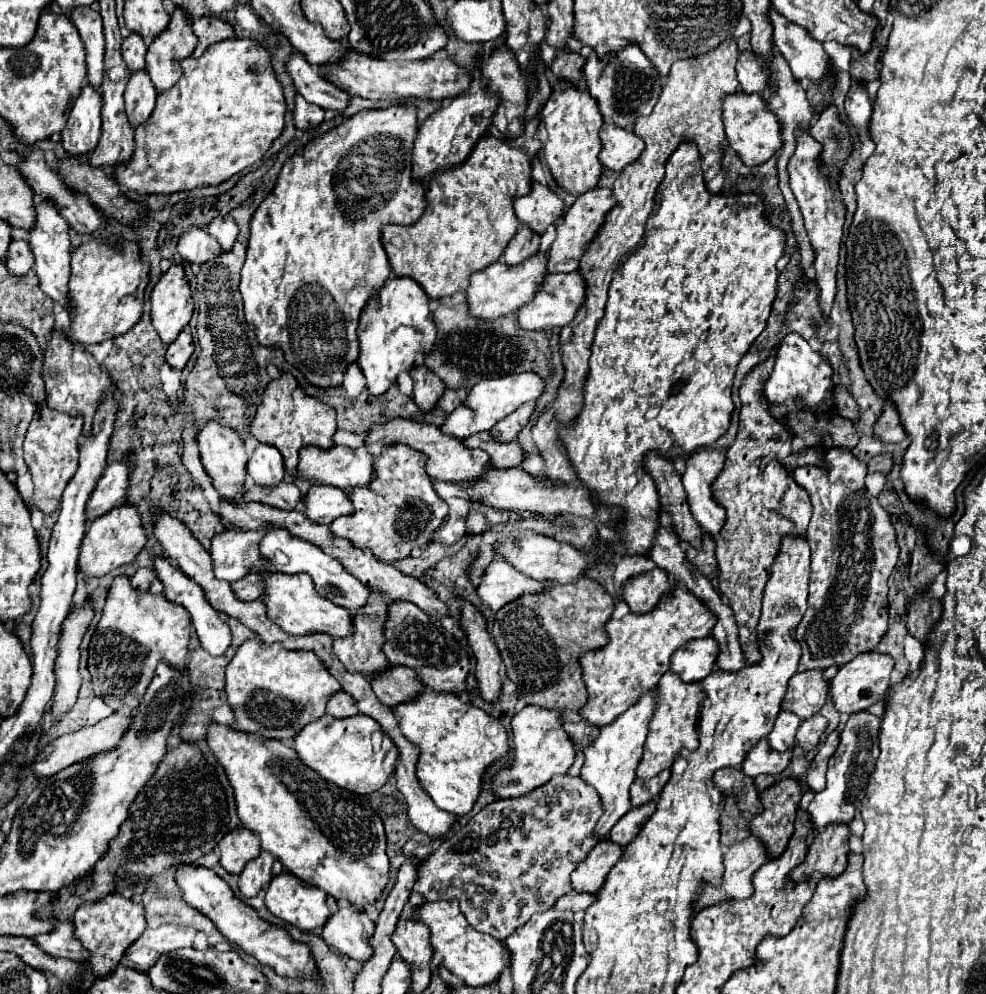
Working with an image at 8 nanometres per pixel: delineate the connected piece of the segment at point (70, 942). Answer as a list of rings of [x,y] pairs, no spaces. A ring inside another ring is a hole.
[[[54,924],[54,930],[52,930],[52,932],[38,934],[38,936],[34,936],[32,940],[34,940],[36,946],[40,946],[48,956],[84,962],[84,960],[86,960],[86,952],[84,952],[84,948],[72,938],[72,932],[74,932],[72,924]]]

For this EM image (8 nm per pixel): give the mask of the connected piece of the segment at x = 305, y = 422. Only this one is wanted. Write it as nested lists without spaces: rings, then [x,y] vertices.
[[[282,374],[280,378],[270,382],[270,388],[266,388],[266,396],[262,396],[262,404],[258,406],[250,432],[258,442],[278,448],[278,452],[284,456],[284,466],[288,476],[296,480],[300,448],[304,446],[332,448],[334,446],[332,436],[336,432],[336,410],[312,396],[306,396],[304,390],[298,386],[298,382],[290,374]]]

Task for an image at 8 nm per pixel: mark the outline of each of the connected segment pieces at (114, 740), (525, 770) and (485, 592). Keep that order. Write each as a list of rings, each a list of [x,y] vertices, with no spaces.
[[[124,708],[122,712],[114,712],[110,714],[108,718],[104,718],[102,722],[94,724],[94,726],[86,726],[78,732],[72,732],[72,734],[64,734],[60,738],[56,738],[50,746],[46,746],[46,750],[42,752],[42,760],[36,760],[32,764],[34,772],[38,778],[46,778],[46,776],[54,776],[58,774],[60,770],[80,762],[80,760],[86,760],[90,756],[96,756],[96,754],[104,754],[104,752],[110,752],[114,748],[118,748],[118,742],[120,738],[126,734],[126,730],[130,728],[130,722],[132,722],[132,716],[134,716],[134,710],[128,710]]]
[[[526,704],[512,718],[512,732],[514,732],[514,762],[496,774],[492,784],[492,790],[500,798],[528,794],[538,786],[546,784],[552,776],[566,774],[568,768],[574,764],[576,752],[568,734],[562,728],[562,714],[558,710],[554,712],[542,706]]]
[[[494,560],[478,586],[478,596],[486,602],[494,612],[514,602],[526,594],[542,594],[546,590],[544,582],[538,582],[516,568],[510,568],[506,560]]]

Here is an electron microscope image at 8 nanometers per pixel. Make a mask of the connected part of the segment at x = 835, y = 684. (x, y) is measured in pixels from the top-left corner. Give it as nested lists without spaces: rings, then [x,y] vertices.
[[[866,652],[858,654],[852,662],[844,664],[838,674],[830,680],[830,694],[834,708],[840,714],[856,714],[866,708],[870,708],[874,702],[882,700],[890,688],[890,672],[894,668],[894,660],[888,654],[878,654],[878,652]]]

